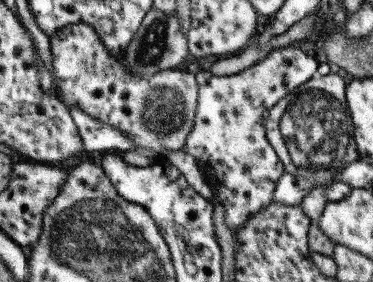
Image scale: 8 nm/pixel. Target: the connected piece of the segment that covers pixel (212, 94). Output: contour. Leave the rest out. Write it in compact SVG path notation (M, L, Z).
M289 45L271 49L263 59L238 71L235 75L217 77L211 75L208 70L199 70L195 74L197 106L193 114L191 132L187 132L183 151L193 156L206 174L211 191L225 209L223 224L229 232L235 233L242 229L251 215L259 214L263 207L269 205L273 188L284 171L282 163L267 141L265 115L279 99L283 99L298 85L316 75L317 64L313 55L305 54L299 48Z

